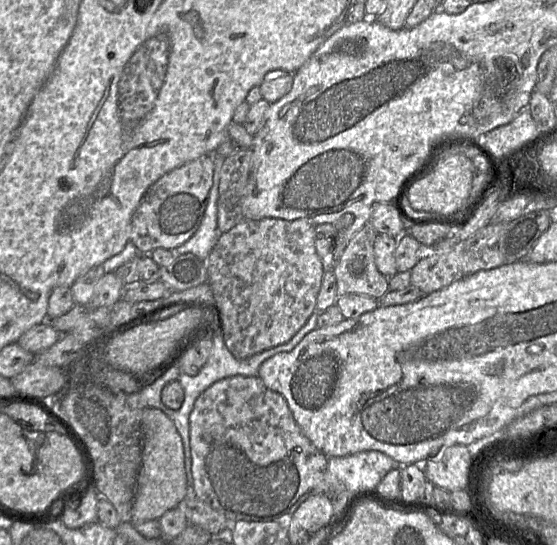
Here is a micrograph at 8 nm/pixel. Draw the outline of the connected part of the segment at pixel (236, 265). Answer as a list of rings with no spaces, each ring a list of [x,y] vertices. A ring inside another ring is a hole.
[[[237,219],[230,230],[220,234],[207,258],[207,283],[219,309],[224,342],[235,358],[247,359],[288,342],[316,309],[325,268],[315,249],[315,226],[306,220]]]

